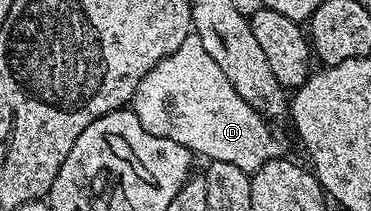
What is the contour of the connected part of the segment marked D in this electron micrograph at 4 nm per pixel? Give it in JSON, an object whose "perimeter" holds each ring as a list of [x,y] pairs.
{"perimeter":[[[193,33],[189,34],[187,41],[183,41],[183,45],[179,45],[179,49],[175,49],[175,53],[163,57],[163,61],[159,61],[159,65],[155,65],[155,69],[151,69],[147,77],[143,77],[143,81],[139,81],[131,100],[131,109],[135,117],[139,117],[139,125],[143,125],[147,133],[179,141],[179,145],[193,152],[194,156],[206,155],[206,160],[209,161],[228,161],[238,169],[254,173],[265,162],[282,154],[281,143],[273,136],[273,131],[269,128],[272,126],[265,116],[251,109],[251,105],[247,105],[247,101],[243,101],[243,97],[235,93],[235,85],[227,81],[223,69],[215,65],[211,53],[203,49],[203,41],[199,41]]]}

